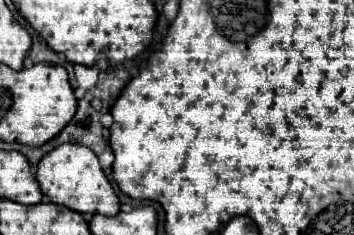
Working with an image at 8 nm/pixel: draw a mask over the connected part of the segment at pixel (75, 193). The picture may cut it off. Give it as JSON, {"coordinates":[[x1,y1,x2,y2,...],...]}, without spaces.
{"coordinates":[[61,144,49,154,45,154,37,166,35,178,41,186,41,192,53,202,67,206,79,214,103,214,115,216,119,212,119,198,113,192,109,180,105,178,101,164,87,146,81,144]]}

